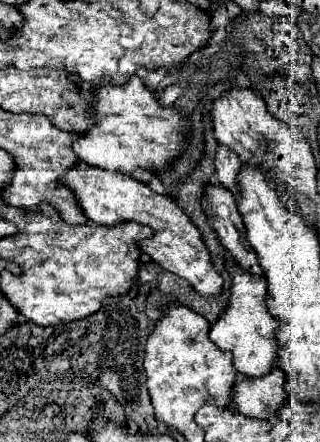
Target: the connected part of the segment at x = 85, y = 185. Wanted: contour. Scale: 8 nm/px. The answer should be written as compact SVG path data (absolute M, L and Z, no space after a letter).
M73 167L63 177L65 185L75 193L83 213L99 225L117 225L123 221L137 221L155 229L155 237L139 243L139 249L147 253L157 265L189 281L193 289L201 295L221 295L223 279L213 269L211 253L205 247L199 229L189 221L189 217L177 207L177 203L165 195L155 193L147 183L133 179L131 175L105 171L97 167Z

